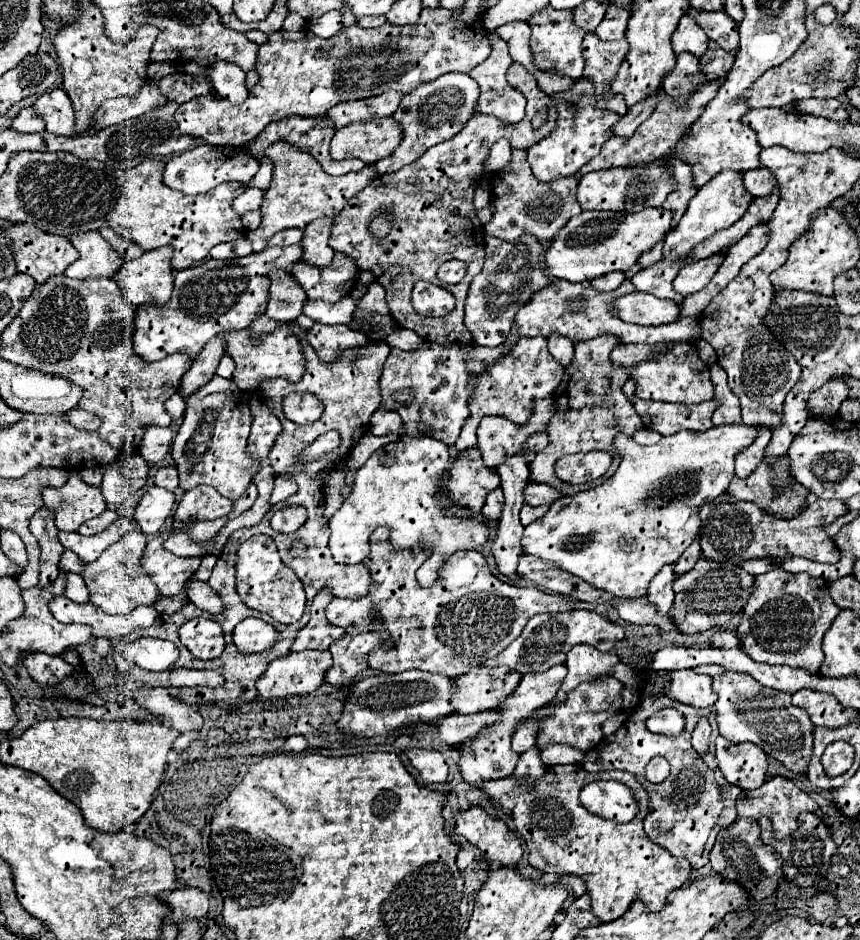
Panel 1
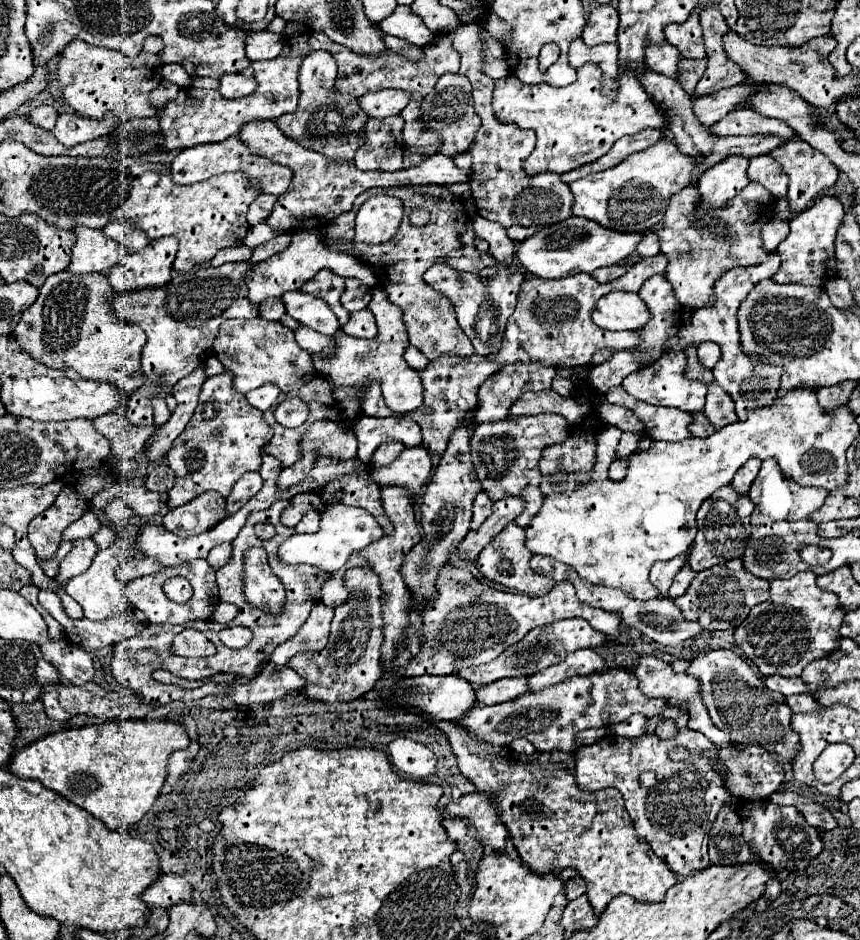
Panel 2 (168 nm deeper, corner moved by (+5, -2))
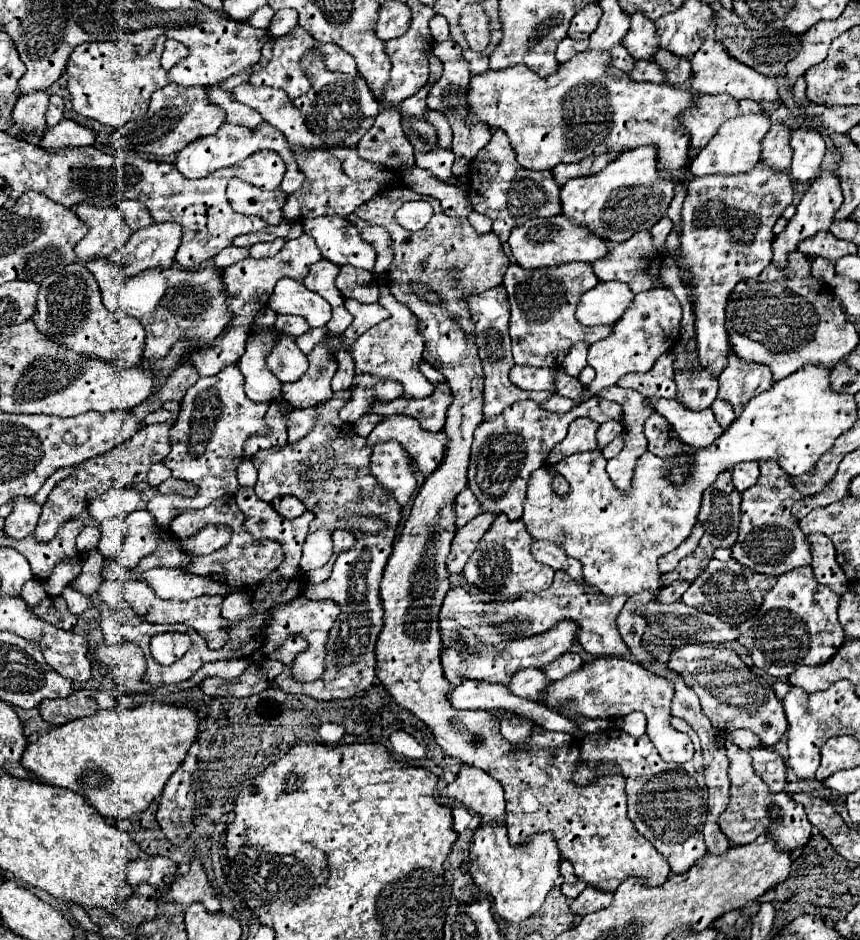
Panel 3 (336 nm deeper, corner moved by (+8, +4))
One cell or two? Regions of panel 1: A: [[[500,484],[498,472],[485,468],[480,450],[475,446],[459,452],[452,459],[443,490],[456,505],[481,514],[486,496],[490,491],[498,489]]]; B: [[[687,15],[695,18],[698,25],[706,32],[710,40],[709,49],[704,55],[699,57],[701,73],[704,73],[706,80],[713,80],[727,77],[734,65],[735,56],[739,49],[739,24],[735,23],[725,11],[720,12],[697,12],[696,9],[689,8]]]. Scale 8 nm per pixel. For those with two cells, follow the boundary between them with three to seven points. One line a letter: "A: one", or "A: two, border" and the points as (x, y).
A: one
B: two, border (710, 41), (713, 40), (722, 48), (735, 55)

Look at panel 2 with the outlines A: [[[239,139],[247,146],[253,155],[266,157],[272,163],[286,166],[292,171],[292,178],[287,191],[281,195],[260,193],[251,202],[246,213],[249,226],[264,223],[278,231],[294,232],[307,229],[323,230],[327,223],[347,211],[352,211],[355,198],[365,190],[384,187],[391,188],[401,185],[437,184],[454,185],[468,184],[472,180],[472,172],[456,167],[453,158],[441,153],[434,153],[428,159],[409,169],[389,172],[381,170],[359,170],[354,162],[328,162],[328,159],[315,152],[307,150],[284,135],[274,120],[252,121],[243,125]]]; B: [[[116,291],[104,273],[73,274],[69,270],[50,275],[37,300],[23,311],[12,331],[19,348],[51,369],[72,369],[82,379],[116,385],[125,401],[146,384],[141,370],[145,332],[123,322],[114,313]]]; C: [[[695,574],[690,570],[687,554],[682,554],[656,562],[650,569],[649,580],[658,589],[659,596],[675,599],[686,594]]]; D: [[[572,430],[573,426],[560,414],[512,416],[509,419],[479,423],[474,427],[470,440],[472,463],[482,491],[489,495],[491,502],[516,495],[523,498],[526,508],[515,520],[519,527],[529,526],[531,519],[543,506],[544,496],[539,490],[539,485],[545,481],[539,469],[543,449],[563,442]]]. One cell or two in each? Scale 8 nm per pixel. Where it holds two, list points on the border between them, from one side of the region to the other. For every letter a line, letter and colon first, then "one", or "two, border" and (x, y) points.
A: two, border (278, 196), (271, 209), (264, 222)
B: one
C: two, border (687, 562), (678, 569), (672, 578), (667, 591), (668, 595)
D: one

